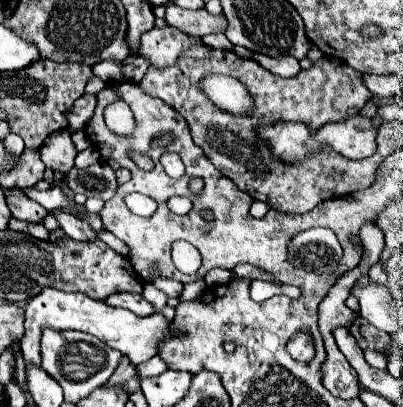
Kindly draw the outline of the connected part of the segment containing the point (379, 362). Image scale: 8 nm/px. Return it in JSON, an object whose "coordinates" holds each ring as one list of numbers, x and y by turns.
{"coordinates":[[367,351,367,353,365,353,365,361,367,361,373,369,387,369,387,359,385,359,385,355,377,355,375,351]]}

